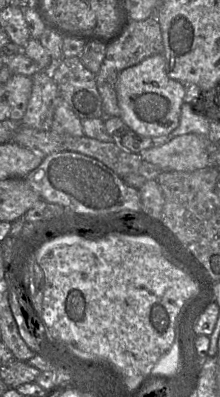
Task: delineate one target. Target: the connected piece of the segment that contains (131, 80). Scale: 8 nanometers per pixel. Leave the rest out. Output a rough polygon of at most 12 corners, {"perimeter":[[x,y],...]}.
{"perimeter":[[162,54],[122,70],[121,119],[141,136],[179,124],[185,87]]}

